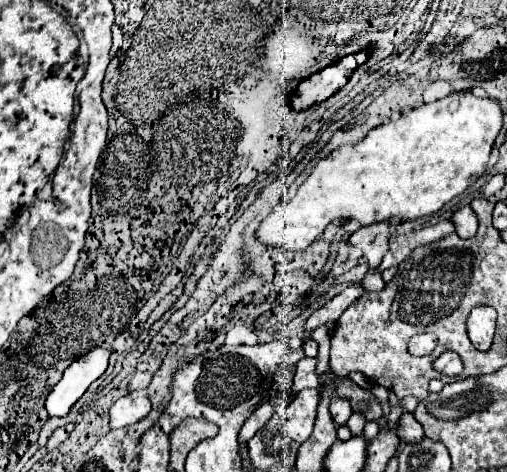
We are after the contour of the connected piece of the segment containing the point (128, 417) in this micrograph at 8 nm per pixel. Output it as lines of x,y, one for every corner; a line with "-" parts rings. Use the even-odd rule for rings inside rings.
130,392
122,398
118,398
110,408
110,428
124,428
130,426
150,412
150,400
144,392

